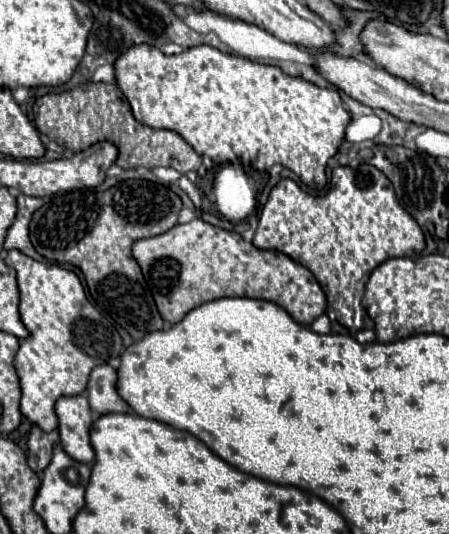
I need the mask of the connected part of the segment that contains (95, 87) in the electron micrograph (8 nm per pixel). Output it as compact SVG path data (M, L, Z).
M86 82L68 92L46 94L36 100L34 108L38 108L34 124L40 130L40 134L46 134L50 140L58 142L60 146L72 152L82 152L96 142L108 140L114 142L120 150L116 160L120 168L170 166L180 174L186 174L202 166L202 158L180 134L172 130L154 130L154 128L146 130L144 124L140 124L132 116L130 104L126 102L126 98L122 96L116 84Z

